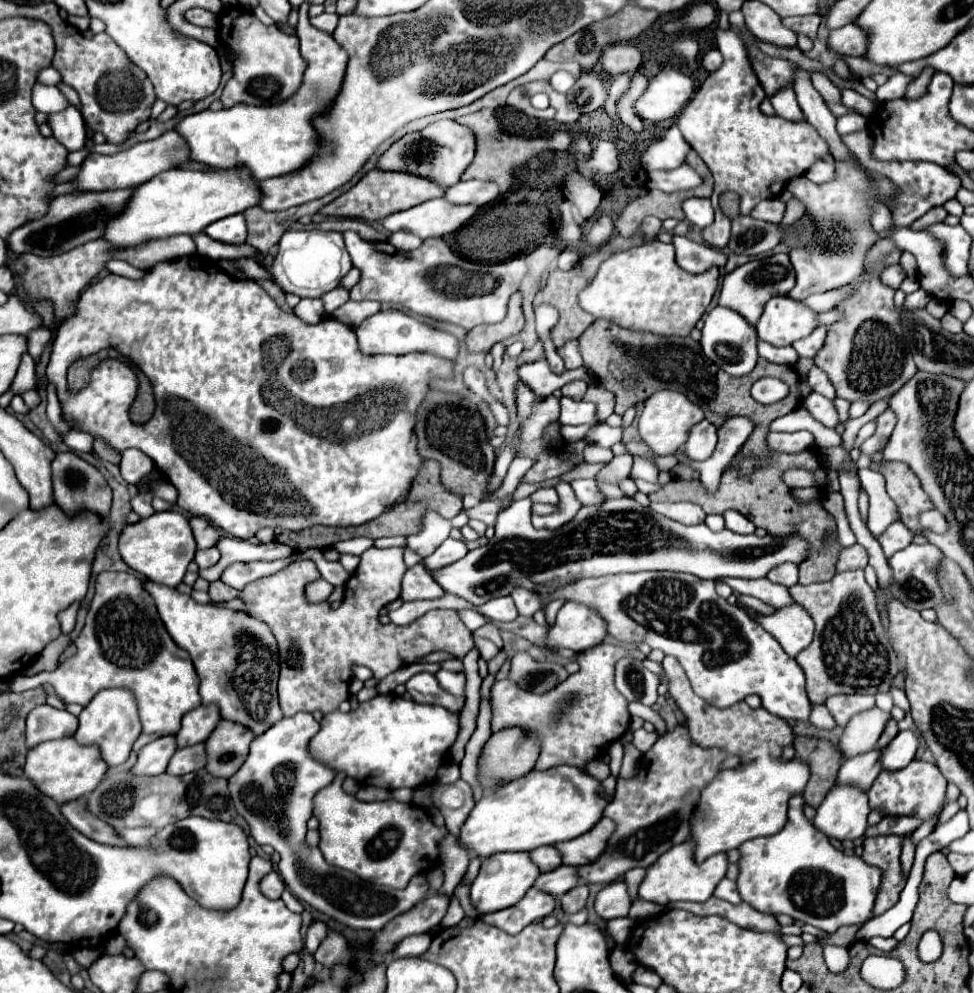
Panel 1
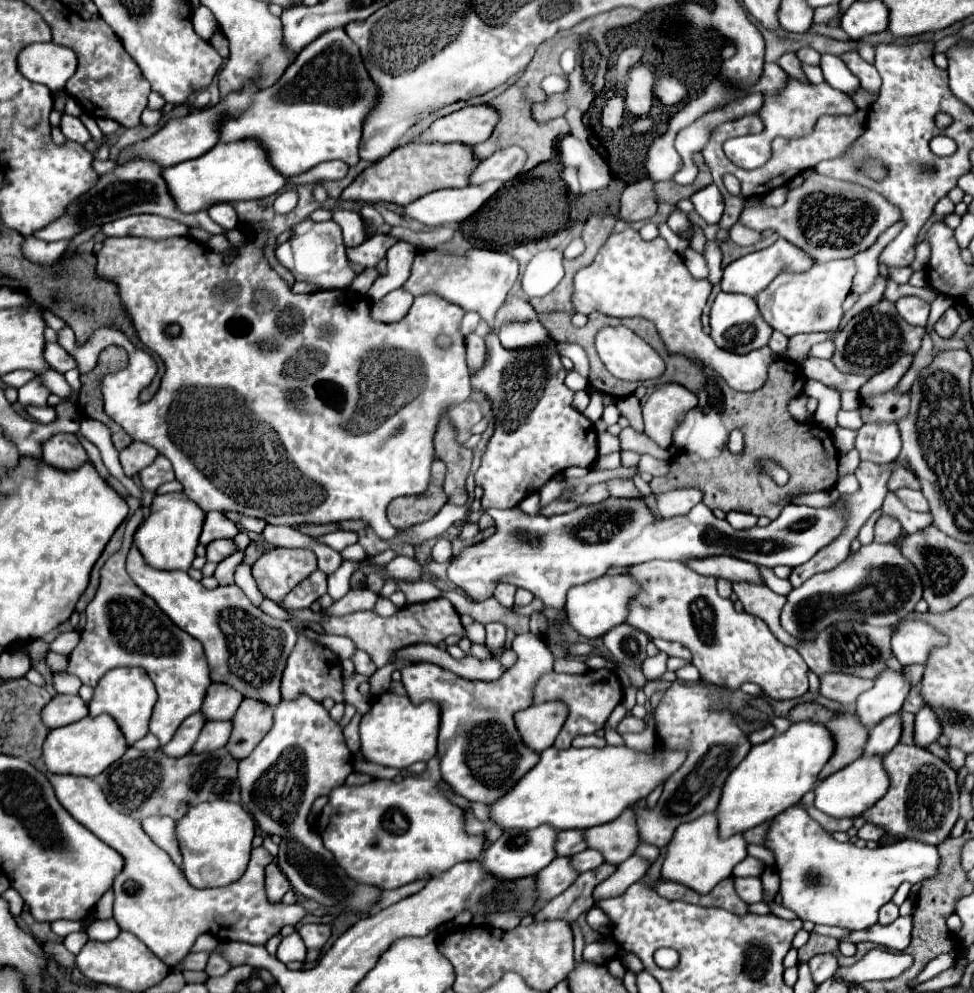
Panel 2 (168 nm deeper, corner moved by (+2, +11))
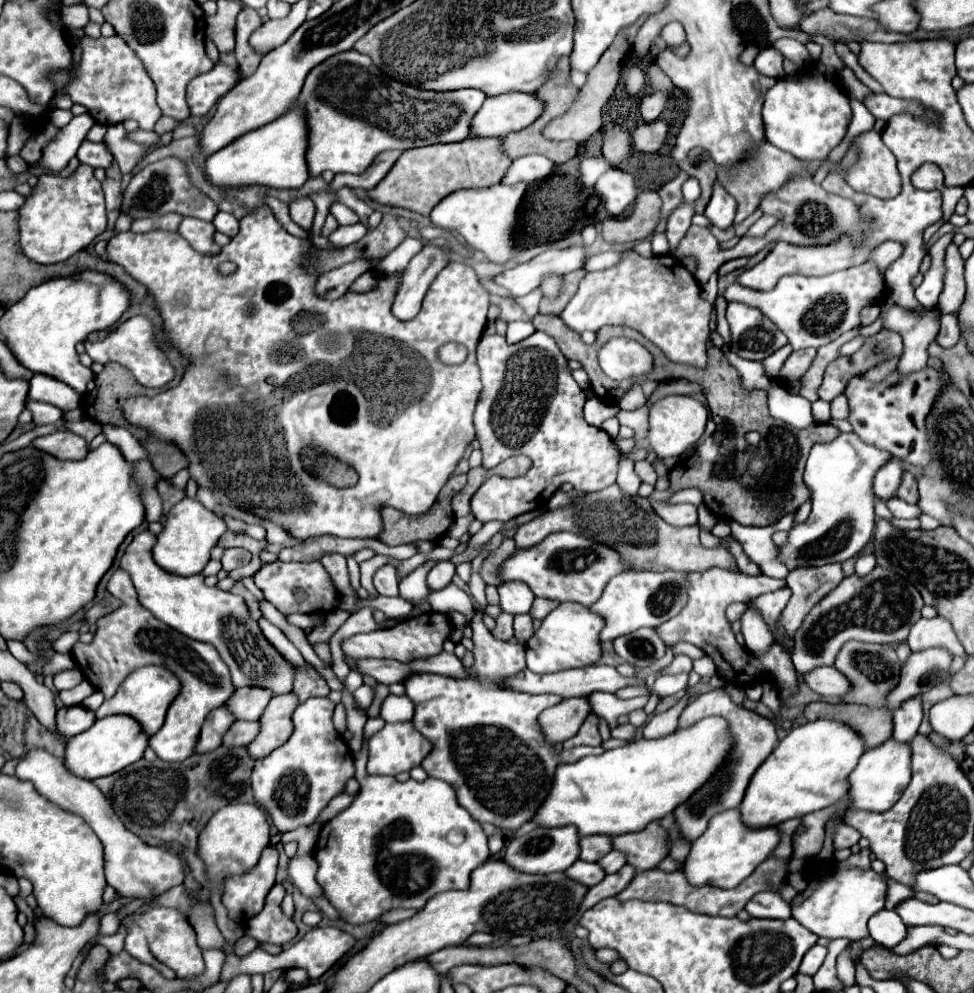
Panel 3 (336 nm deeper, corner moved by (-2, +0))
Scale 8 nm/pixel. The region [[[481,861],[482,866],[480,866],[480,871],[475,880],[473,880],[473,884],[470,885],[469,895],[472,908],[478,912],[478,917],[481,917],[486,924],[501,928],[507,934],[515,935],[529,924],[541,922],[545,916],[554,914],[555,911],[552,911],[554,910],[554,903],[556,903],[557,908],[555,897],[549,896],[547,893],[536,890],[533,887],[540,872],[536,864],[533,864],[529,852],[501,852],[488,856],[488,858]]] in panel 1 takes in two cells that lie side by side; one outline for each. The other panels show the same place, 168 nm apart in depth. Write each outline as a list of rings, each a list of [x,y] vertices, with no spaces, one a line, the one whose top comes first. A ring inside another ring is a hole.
[[[501,852],[488,856],[482,861],[480,871],[470,885],[470,904],[478,912],[478,917],[490,915],[518,903],[529,888],[533,887],[540,872],[533,864],[529,852]]]
[[[531,887],[511,908],[491,912],[490,915],[484,915],[481,919],[486,924],[503,929],[507,934],[515,935],[529,924],[541,922],[545,916],[554,914],[555,911],[552,911],[554,903],[556,903],[557,908],[555,897]]]

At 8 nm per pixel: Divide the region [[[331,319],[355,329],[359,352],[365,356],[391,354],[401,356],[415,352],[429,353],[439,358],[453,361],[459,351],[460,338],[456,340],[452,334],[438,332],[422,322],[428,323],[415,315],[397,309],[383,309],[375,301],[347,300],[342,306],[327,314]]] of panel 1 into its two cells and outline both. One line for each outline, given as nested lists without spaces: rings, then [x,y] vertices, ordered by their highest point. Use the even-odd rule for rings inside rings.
[[[347,300],[342,306],[335,308],[327,316],[331,319],[338,320],[341,324],[346,324],[347,327],[355,329],[366,321],[369,316],[377,314],[382,309],[381,305],[375,301],[354,301]]]
[[[382,308],[377,314],[369,316],[366,321],[361,322],[355,328],[359,352],[365,356],[382,354],[401,356],[421,352],[453,361],[459,351],[460,338],[456,340],[452,334],[438,332],[438,330],[434,330],[422,322],[428,323],[402,310]]]

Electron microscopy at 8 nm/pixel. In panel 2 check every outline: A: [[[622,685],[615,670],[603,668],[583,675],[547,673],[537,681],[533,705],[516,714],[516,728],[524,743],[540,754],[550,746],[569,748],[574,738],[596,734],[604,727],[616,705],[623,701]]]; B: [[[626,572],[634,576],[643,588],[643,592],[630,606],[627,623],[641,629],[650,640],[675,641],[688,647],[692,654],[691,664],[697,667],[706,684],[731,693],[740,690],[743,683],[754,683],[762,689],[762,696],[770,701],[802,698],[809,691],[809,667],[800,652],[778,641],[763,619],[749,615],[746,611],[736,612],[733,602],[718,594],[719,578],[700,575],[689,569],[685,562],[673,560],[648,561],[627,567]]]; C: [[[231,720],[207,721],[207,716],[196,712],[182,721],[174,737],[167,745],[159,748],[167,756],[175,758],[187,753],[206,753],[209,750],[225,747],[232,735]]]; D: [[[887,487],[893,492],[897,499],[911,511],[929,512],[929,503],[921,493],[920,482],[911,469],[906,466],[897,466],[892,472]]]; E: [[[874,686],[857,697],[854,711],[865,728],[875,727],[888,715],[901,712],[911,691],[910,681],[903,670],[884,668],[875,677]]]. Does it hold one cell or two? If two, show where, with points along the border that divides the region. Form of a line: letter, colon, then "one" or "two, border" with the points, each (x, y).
A: two, border (533, 704), (554, 699), (565, 702), (567, 716), (553, 745)
B: one
C: two, border (207, 721), (201, 728), (191, 751)
D: two, border (920, 490), (903, 487), (897, 488), (893, 492)
E: one

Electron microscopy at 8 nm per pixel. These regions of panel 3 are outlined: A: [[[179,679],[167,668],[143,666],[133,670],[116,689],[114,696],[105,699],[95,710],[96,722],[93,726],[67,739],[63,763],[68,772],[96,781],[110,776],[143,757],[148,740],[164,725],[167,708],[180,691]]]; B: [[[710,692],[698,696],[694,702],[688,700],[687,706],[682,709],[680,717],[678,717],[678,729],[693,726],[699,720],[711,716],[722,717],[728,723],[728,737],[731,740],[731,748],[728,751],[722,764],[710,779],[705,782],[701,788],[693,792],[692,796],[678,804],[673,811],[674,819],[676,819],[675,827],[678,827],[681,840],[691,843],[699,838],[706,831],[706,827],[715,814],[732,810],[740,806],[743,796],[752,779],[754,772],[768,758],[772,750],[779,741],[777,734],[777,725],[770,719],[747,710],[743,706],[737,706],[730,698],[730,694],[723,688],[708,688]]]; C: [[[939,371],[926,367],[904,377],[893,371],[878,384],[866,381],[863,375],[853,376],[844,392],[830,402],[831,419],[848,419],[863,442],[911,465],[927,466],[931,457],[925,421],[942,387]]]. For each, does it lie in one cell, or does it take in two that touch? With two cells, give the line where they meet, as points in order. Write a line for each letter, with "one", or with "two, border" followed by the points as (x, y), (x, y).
A: two, border (97, 719), (116, 713), (129, 715), (148, 737)
B: one
C: two, border (842, 393), (847, 397), (848, 418)

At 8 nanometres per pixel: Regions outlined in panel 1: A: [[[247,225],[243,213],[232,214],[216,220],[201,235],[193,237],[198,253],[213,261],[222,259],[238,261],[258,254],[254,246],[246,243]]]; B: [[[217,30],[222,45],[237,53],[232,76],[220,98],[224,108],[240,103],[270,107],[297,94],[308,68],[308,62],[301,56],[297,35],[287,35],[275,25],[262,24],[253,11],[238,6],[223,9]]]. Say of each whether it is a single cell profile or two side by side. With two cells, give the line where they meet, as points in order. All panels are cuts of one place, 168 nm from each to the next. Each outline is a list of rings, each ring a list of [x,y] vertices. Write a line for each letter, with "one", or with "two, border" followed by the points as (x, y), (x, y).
A: two, border (204, 233), (211, 238), (226, 243), (245, 243)
B: one

